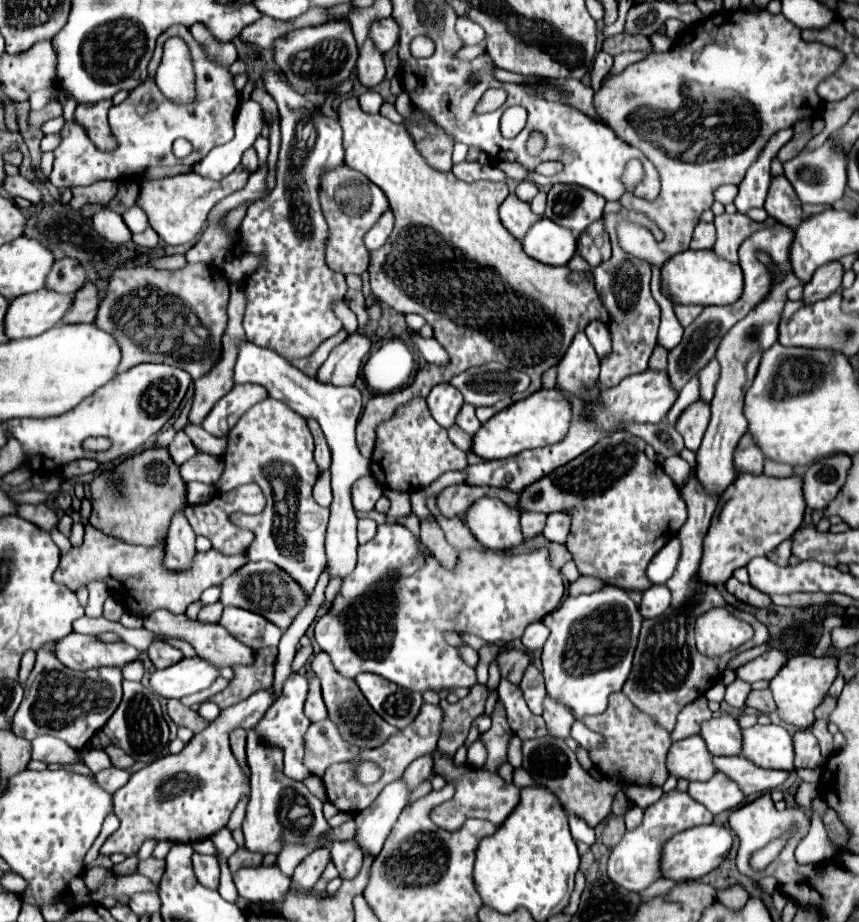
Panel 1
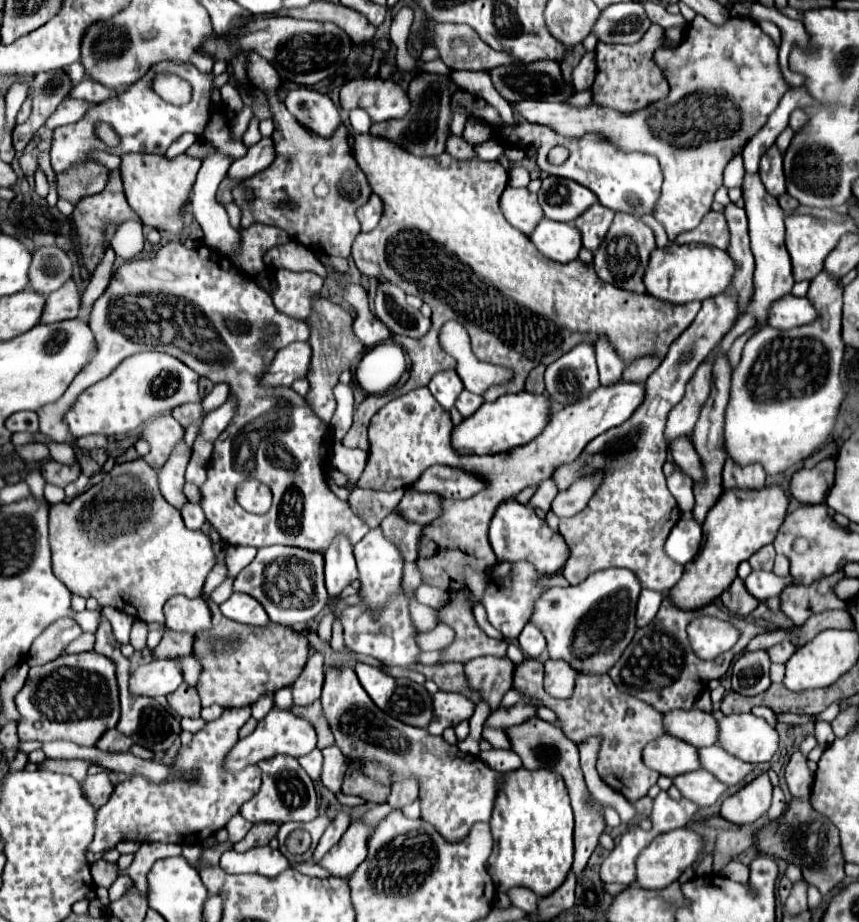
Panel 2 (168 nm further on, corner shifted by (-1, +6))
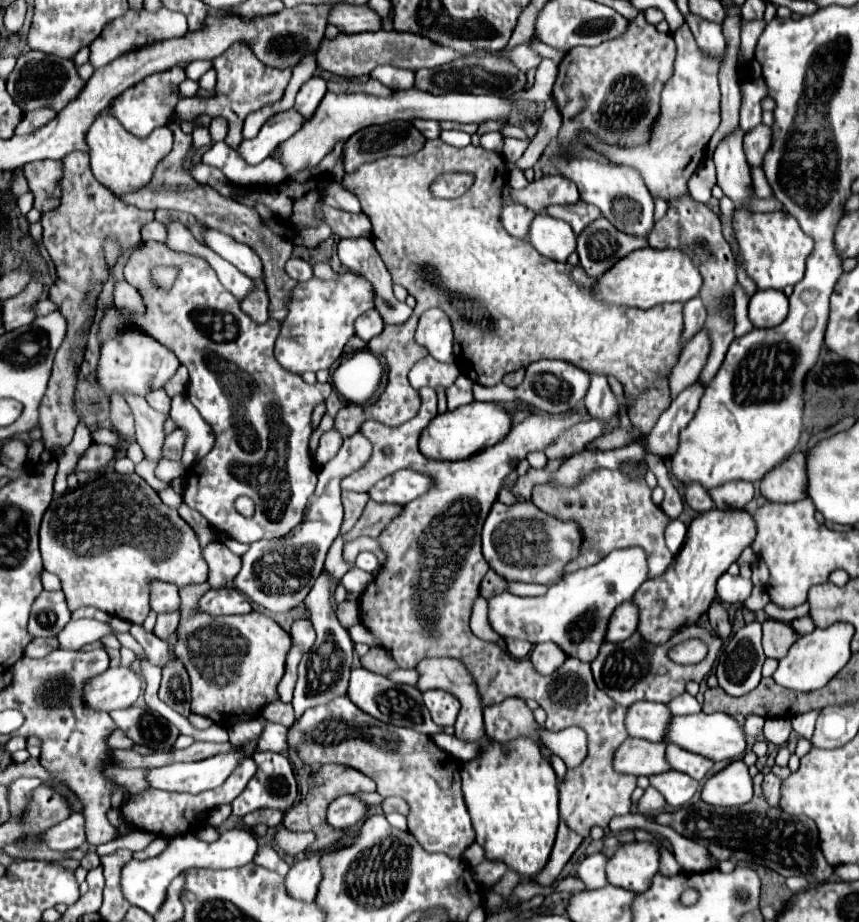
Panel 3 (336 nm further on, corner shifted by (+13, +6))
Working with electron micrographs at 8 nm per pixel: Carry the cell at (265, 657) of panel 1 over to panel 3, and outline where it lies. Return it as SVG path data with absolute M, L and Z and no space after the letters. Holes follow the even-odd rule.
M209 584L181 586L181 624L175 656L185 662L191 678L191 712L211 718L221 728L231 728L235 718L253 720L263 706L279 700L277 684L285 672L285 654L289 652L289 634L269 616L251 610L241 616L213 618L195 614L197 598L209 590Z

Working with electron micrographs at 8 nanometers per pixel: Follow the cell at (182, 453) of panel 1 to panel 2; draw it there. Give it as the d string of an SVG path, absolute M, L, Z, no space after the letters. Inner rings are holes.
M163 414L155 420L151 420L145 430L143 430L143 438L151 444L151 452L145 456L145 460L153 466L153 468L161 468L169 456L173 446L177 446L185 436L183 426L179 426L179 422L175 422L173 416Z

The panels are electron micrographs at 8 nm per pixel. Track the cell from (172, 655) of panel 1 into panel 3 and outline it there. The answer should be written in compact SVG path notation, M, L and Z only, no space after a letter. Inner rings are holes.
M173 610L169 614L159 614L157 616L157 624L155 624L155 630L153 632L159 638L165 640L169 634L173 634L177 630L177 626L179 626L179 610Z

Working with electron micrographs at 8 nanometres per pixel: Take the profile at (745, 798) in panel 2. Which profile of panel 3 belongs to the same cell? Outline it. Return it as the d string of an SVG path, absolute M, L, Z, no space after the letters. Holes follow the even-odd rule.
M735 760L735 762L727 764L721 772L713 774L703 784L703 790L701 790L701 798L707 804L713 804L713 806L741 806L741 804L749 802L751 796L753 796L753 782L751 782L749 770L747 770L747 766L745 766L743 760Z

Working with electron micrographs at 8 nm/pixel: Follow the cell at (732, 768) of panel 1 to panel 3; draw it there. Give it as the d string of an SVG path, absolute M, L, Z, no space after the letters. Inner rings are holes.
M673 744L667 746L665 760L671 766L671 770L685 772L695 780L703 780L705 774L709 772L709 768L713 766L713 762L709 758L703 758L699 754L689 752L689 750L681 750L679 746L673 746Z

